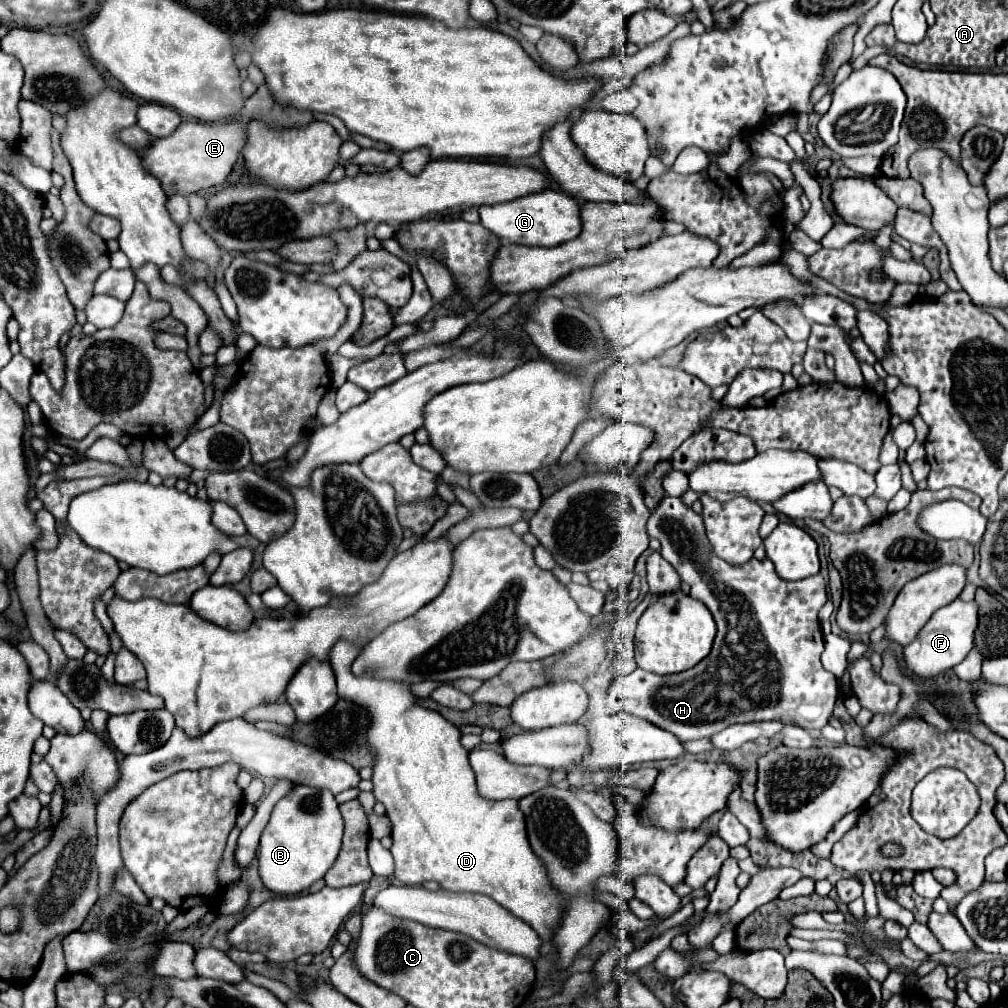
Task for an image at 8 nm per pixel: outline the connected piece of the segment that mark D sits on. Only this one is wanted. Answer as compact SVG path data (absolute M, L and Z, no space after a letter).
M338 641L332 647L332 669L336 675L336 683L338 683L338 697L342 699L350 699L356 701L358 705L364 705L372 717L372 725L368 729L368 743L376 755L376 765L372 767L374 775L372 775L372 783L374 783L374 797L376 801L380 801L386 807L386 817L392 821L392 847L390 853L394 857L394 877L404 883L404 885L422 885L426 881L436 881L442 885L442 889L448 891L474 891L474 893L482 893L492 897L496 903L504 905L504 909L508 909L510 913L516 913L516 917L520 917L522 921L528 921L528 925L536 927L536 933L540 933L540 937L544 937L544 953L554 951L552 945L552 935L554 929L558 927L558 923L562 923L562 915L564 915L564 899L556 893L554 885L548 881L548 875L544 873L544 865L540 865L540 859L532 853L530 845L528 845L528 837L526 837L526 825L524 825L524 817L522 811L518 807L516 799L504 799L504 801L486 801L476 793L476 783L474 783L474 771L470 767L468 761L468 751L460 745L460 729L454 727L450 721L446 721L438 711L432 709L424 709L416 703L416 697L410 693L408 683L398 683L398 681L376 681L374 677L356 677L350 673L350 665L352 661L358 657L360 647L356 645L348 645L346 641Z

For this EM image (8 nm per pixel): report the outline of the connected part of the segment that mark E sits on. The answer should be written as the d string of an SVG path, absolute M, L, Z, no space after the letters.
M184 121L172 135L154 139L140 153L140 159L144 169L162 183L164 191L172 191L178 187L178 193L188 195L224 183L244 143L246 143L246 125L240 121L212 123L212 125Z

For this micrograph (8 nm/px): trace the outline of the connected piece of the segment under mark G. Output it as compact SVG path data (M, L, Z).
M544 189L540 193L530 193L526 197L518 197L506 203L484 205L480 207L480 223L498 235L502 241L530 245L530 247L554 247L564 241L574 239L582 229L580 205L574 197L564 191Z

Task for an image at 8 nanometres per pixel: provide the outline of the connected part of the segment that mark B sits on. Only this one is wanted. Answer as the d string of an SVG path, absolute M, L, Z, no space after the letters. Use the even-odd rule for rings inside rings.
M306 785L292 787L292 791L286 793L274 805L270 821L260 837L258 869L260 869L260 877L264 885L276 893L300 893L308 889L314 881L322 879L326 871L334 865L340 851L340 843L342 843L342 831L344 831L344 819L340 815L334 795L328 789L312 789Z

